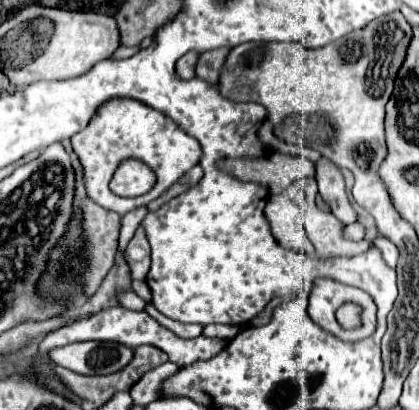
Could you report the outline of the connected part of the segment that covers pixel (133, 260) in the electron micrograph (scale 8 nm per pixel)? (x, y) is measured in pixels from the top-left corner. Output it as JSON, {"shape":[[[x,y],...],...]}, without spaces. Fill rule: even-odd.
{"shape":[[[140,227],[132,241],[128,243],[126,247],[126,263],[130,267],[130,275],[132,279],[144,279],[148,275],[148,269],[150,269],[150,245],[146,238],[145,230]]]}

